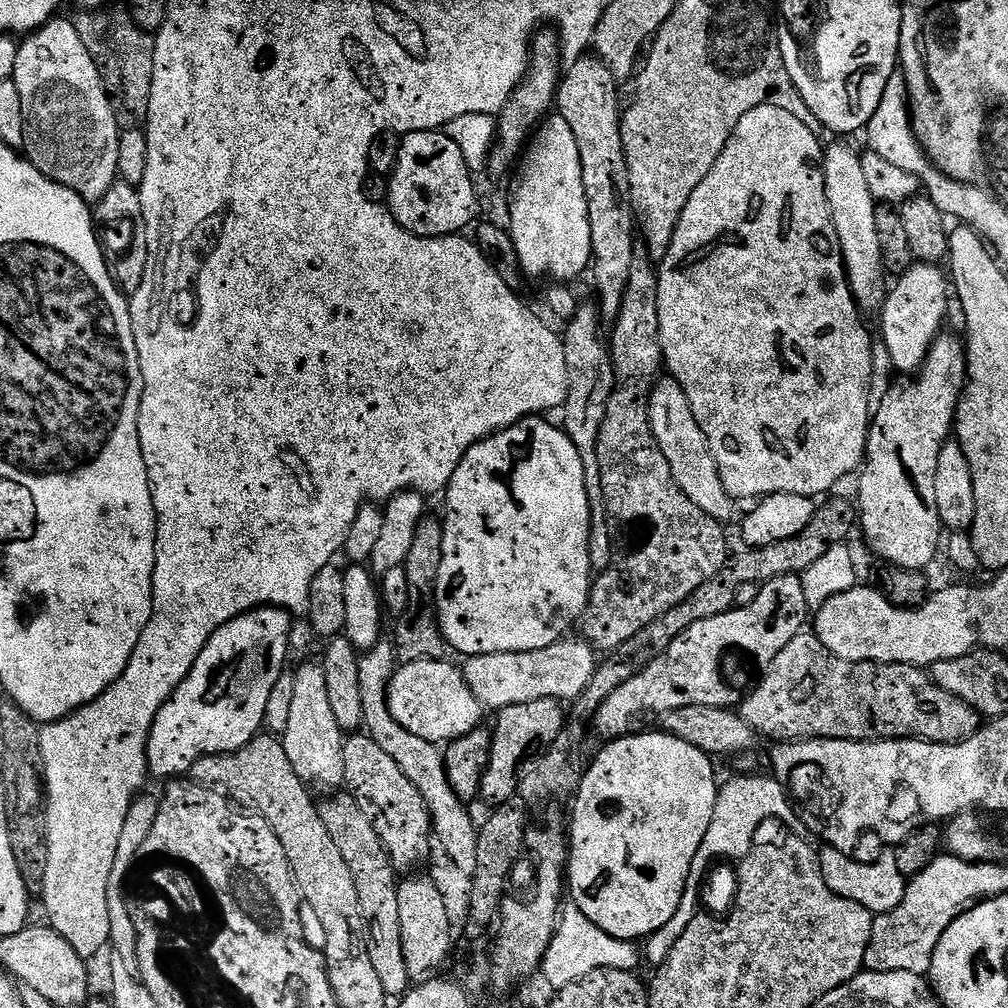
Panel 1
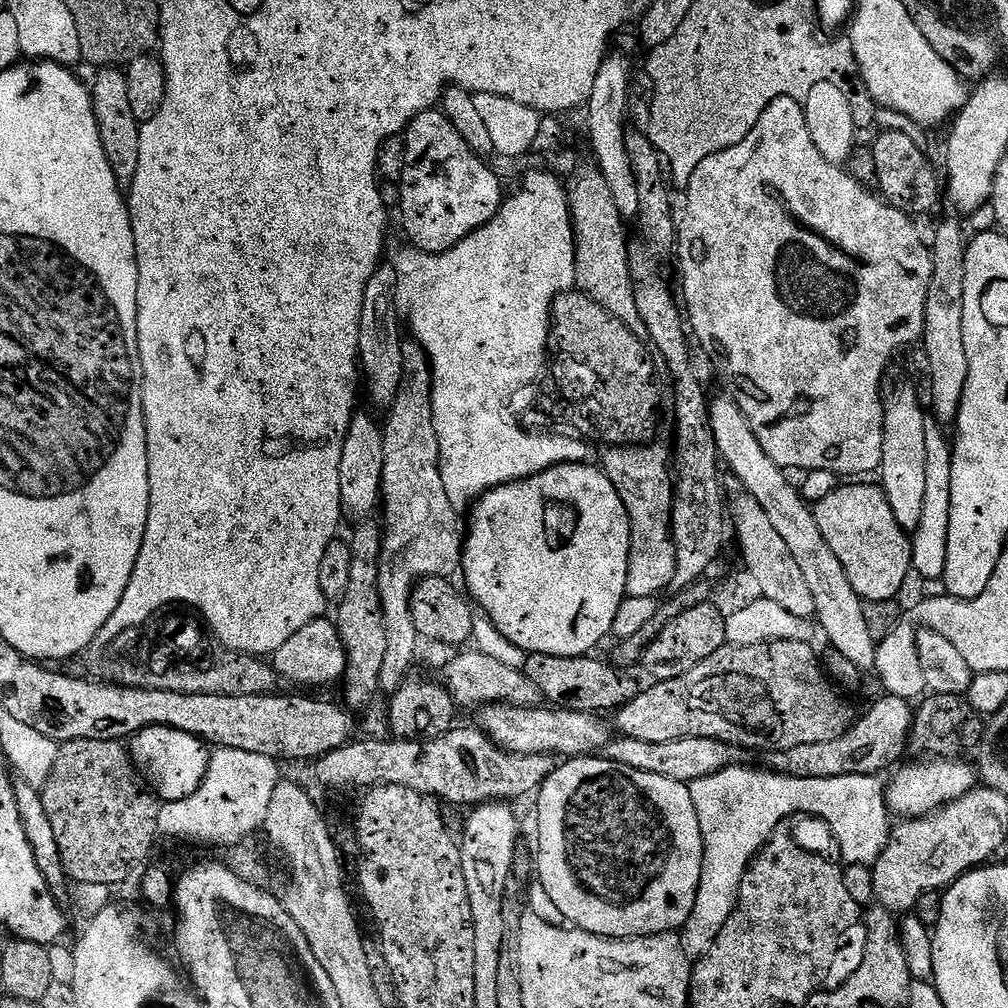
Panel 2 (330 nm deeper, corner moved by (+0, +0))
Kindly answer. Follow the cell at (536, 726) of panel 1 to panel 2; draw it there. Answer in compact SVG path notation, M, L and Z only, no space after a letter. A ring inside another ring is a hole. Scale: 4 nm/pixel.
M534 652L525 659L522 671L528 675L530 682L534 682L545 701L561 700L564 703L561 705L570 712L611 713L635 698L638 685L631 671L617 668L612 662L603 664L602 661L595 660L596 658L592 654L551 656Z

